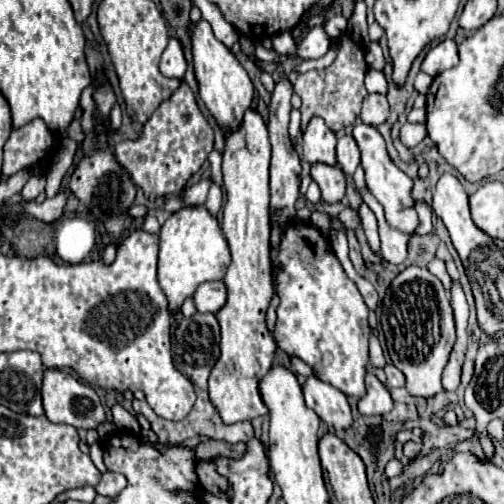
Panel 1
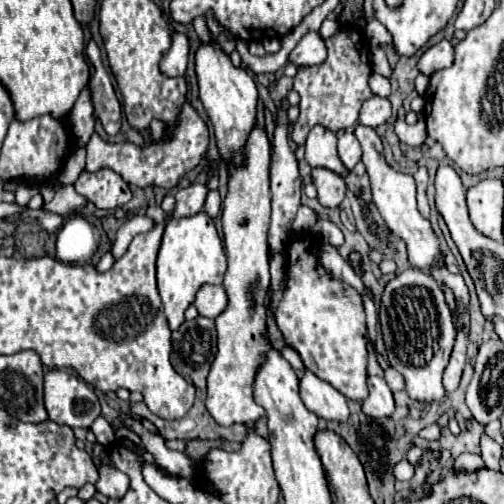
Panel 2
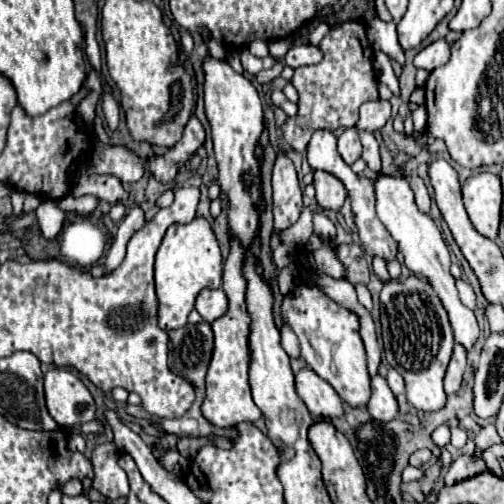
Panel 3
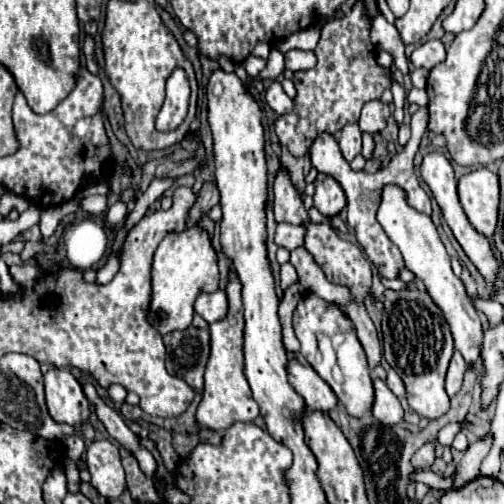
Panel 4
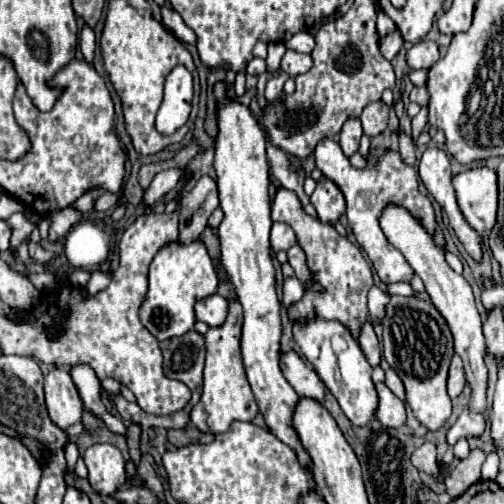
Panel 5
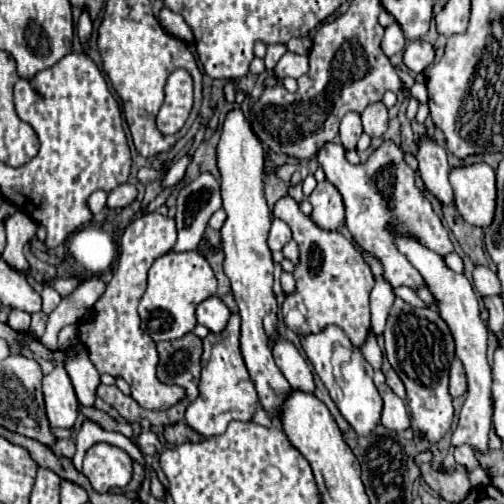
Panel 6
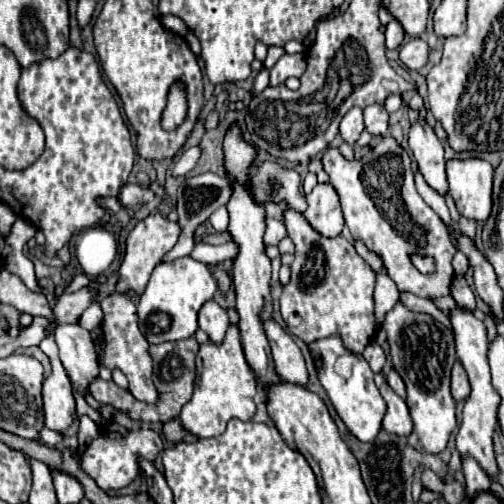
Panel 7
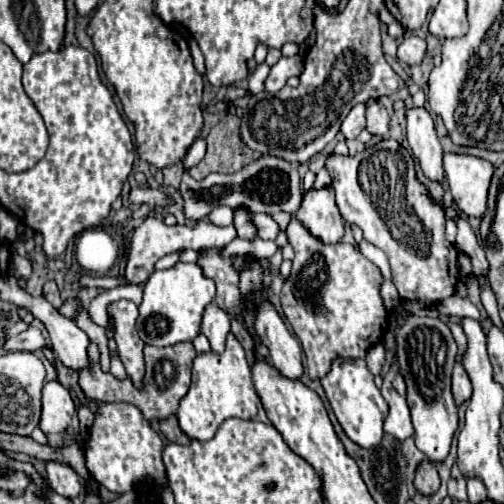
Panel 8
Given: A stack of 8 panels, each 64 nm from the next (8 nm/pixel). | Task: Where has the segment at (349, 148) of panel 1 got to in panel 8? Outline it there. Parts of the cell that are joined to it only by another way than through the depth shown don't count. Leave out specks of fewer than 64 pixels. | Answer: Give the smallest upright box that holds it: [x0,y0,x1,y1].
[340,104,366,140]

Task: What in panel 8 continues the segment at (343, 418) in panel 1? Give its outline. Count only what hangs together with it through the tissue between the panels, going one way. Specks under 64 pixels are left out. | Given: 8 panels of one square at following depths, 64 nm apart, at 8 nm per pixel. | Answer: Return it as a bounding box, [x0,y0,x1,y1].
[256,288,304,380]

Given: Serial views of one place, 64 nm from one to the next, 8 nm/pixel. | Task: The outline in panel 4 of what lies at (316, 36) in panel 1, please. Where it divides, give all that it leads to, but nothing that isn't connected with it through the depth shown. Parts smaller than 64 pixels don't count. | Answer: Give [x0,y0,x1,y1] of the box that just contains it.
[284,50,316,72]

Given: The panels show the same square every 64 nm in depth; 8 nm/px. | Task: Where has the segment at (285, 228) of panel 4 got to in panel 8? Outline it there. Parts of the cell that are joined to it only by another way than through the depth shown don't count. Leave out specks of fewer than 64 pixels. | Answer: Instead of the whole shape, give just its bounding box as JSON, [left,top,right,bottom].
[254,214,280,240]

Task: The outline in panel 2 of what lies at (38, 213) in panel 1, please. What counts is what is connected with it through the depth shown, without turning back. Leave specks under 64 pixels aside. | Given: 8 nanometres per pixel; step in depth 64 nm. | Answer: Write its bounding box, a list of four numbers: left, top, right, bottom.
[42,186,86,216]

